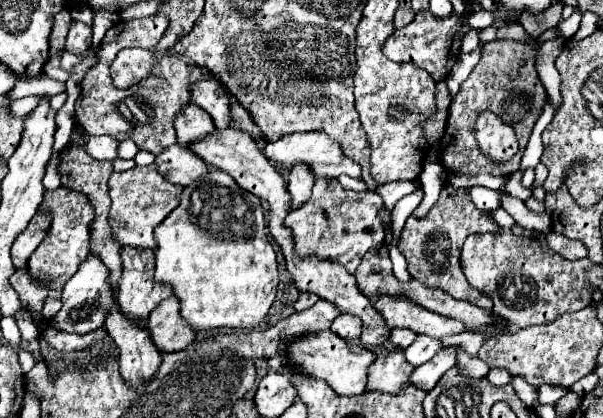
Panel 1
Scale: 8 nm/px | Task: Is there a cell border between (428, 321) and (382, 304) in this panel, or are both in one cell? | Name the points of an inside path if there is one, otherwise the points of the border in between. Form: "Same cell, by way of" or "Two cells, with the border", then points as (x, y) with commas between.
Same cell, by way of (407, 314)

